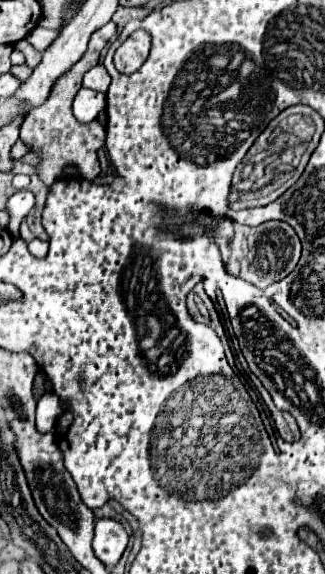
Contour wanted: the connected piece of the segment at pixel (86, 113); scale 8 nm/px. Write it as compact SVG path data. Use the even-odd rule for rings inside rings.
M80 89L76 99L74 99L74 117L80 123L90 123L98 117L98 113L102 113L106 109L106 95L98 93L98 91L88 91L88 89Z

